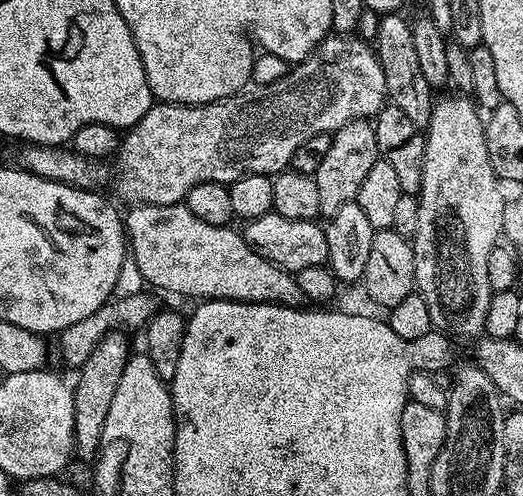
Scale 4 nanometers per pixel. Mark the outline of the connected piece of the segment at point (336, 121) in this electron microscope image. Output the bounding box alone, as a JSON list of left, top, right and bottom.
[115,35,387,206]

